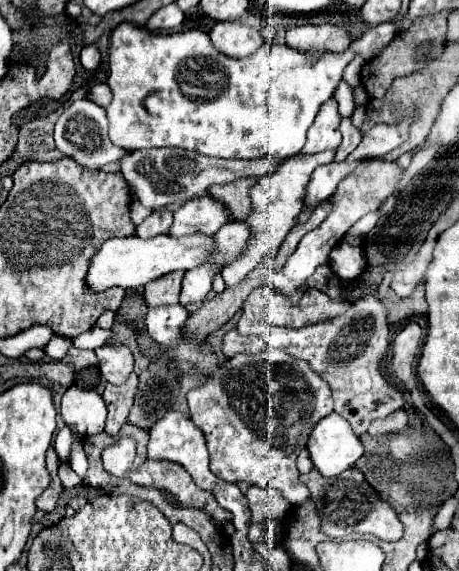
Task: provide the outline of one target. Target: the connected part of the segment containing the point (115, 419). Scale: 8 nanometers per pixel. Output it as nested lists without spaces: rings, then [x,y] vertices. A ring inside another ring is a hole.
[[[132,373],[124,385],[106,385],[102,399],[108,407],[106,417],[106,433],[118,435],[120,427],[126,423],[126,417],[130,413],[130,407],[134,403],[134,393],[138,387],[138,377]]]

